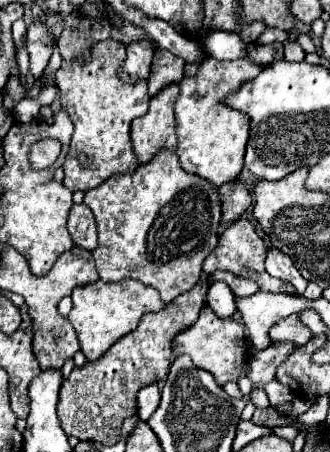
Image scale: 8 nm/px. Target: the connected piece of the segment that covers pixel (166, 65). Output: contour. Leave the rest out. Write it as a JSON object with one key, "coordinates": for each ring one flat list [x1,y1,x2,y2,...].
{"coordinates":[[157,50,151,64,151,76,149,76,149,96,155,96,161,88,173,82,181,82,183,78,183,66,185,60,179,56,173,56,171,52]]}

